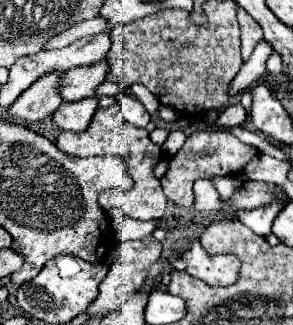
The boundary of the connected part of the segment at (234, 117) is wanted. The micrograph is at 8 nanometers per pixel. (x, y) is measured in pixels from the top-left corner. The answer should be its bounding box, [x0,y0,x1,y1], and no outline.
[218,105,246,127]

